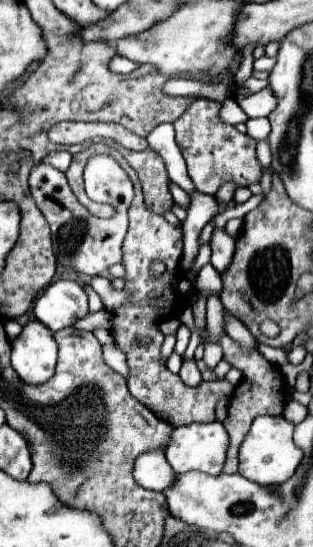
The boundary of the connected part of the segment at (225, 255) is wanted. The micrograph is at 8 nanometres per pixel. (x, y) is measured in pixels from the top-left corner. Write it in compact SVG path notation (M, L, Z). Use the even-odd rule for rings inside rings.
M216 228L212 234L212 240L210 240L210 248L212 248L212 266L218 272L226 270L232 254L234 254L234 238L226 230Z

